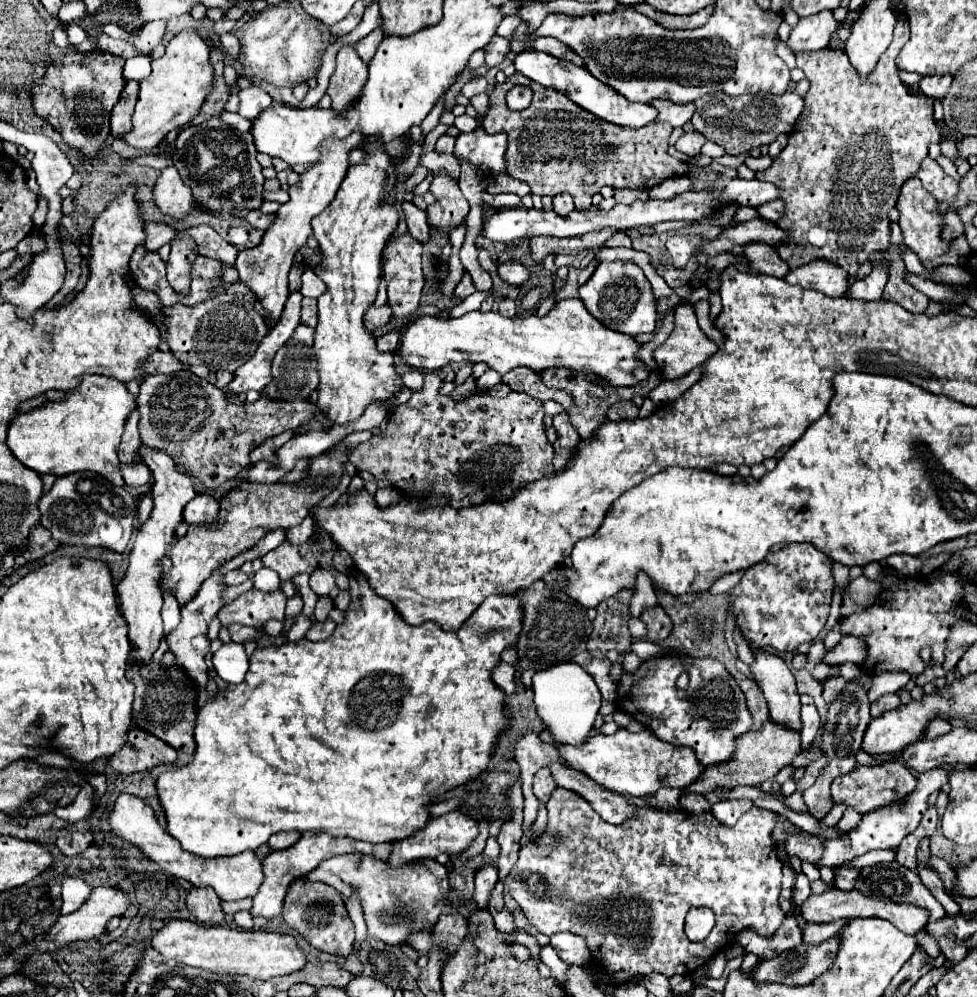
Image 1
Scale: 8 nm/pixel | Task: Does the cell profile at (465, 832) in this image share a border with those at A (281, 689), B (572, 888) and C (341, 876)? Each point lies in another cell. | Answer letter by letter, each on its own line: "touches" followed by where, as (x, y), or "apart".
A: touches (412, 833)
B: apart
C: touches (407, 863)

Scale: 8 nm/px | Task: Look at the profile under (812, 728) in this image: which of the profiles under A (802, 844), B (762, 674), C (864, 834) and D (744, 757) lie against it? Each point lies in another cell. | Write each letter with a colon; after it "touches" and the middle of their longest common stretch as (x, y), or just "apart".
A: apart
B: touches (800, 718)
C: apart
D: touches (800, 742)

